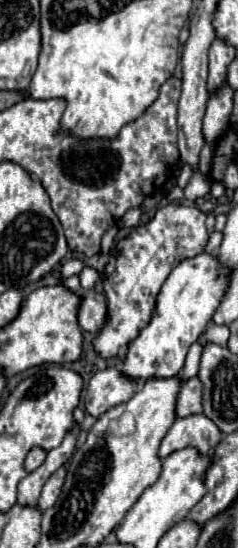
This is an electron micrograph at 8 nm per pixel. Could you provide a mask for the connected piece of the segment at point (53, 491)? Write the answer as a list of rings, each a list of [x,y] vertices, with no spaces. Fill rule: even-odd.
[[[59,468],[57,472],[53,472],[51,478],[45,482],[41,498],[39,498],[39,508],[43,512],[49,510],[57,502],[59,494],[61,494],[61,488],[63,488],[63,482],[65,482],[65,468]]]

